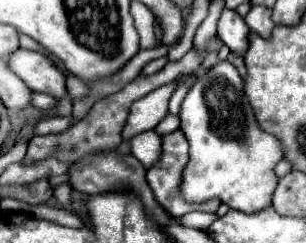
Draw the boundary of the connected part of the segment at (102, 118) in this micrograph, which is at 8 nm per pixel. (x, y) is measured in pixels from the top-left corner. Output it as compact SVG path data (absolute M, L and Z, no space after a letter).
M211 39L209 45L205 49L191 49L181 61L177 63L167 63L159 73L155 75L149 75L149 77L137 77L135 81L131 81L125 89L121 89L119 93L113 93L101 101L97 101L91 111L85 115L85 119L81 119L77 125L73 125L71 129L59 133L59 135L43 135L43 137L33 137L31 143L29 143L29 151L27 151L27 157L23 163L31 165L35 161L41 161L49 155L57 155L59 159L63 161L79 161L85 153L91 153L91 151L97 151L97 149L117 149L121 145L121 129L127 121L127 115L129 115L129 107L133 101L145 97L147 93L151 93L153 89L159 89L161 85L167 85L171 81L175 81L179 75L187 75L187 73L197 73L203 59L213 53L213 51L219 51L223 45L219 43L219 39Z

